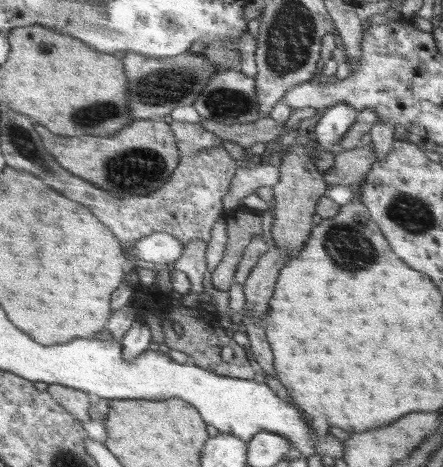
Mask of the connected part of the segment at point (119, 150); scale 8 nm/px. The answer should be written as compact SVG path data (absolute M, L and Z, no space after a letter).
M149 119L134 120L125 128L114 132L114 135L104 137L96 137L91 135L82 135L82 137L66 137L56 135L49 128L38 123L35 124L35 130L52 157L72 175L84 178L90 183L94 183L96 187L104 189L104 191L114 191L114 195L146 195L155 192L161 185L168 182L173 175L173 171L180 163L182 153L177 148L177 139L173 128L169 126L169 119Z

